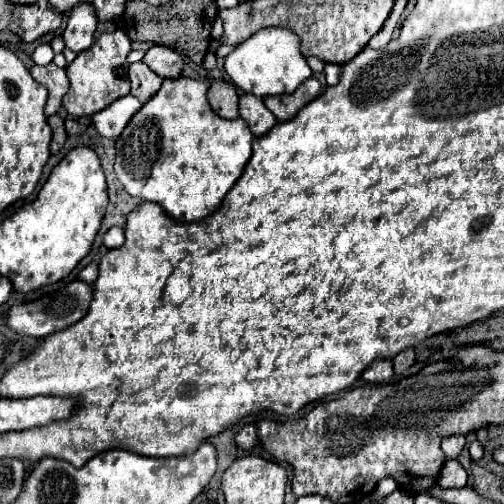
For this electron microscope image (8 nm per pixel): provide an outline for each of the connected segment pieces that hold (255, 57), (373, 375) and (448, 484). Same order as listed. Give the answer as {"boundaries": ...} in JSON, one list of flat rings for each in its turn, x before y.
{"boundaries":[[[263,28,261,32,239,44,225,58,225,72,231,76,237,88,241,88,243,92,251,92,259,98,293,94,307,78,313,76,299,46,299,36,289,28]],[[375,360,365,372,363,372,363,380,371,382,371,384,379,384,385,382,393,376,393,362,391,360]],[[447,460,437,484,441,488,465,488,467,486,467,472,457,460]]]}

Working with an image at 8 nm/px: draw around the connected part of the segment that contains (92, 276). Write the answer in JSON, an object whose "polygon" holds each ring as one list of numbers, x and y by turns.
{"polygon":[[91,262,89,266,85,266,85,268,81,270,81,274,79,274,79,278,85,280,87,284,93,284,93,282,97,280,97,276,99,276,99,264,97,264,97,262]]}

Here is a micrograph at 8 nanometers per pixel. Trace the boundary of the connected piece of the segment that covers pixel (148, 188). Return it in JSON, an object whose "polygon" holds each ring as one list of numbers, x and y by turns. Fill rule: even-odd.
{"polygon":[[209,78,165,80,161,90,151,100,147,100,143,108,133,116,131,124,127,124,123,136,115,144,117,148,115,172,123,188,135,198,159,204,167,216,181,222,201,220,209,212,213,214,219,208,225,194,233,188,247,160,251,158,251,146,255,140,241,118,225,120,211,110,205,96,209,86,211,86]]}

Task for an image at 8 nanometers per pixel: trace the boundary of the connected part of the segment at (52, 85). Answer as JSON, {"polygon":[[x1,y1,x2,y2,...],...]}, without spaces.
{"polygon":[[47,64,47,66,33,66,31,76,43,84,49,90,49,100,45,106,45,114,51,116,61,108,61,100,69,90,69,78,65,74,65,68,59,68,57,64]]}

